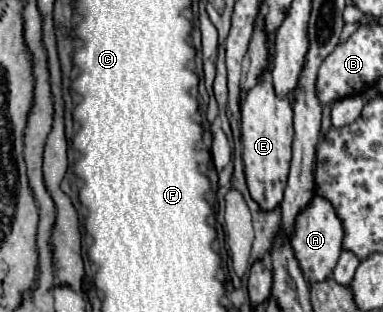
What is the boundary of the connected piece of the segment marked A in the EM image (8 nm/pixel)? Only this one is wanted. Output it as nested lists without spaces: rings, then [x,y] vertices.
[[[313,197],[309,207],[299,213],[295,233],[291,237],[291,247],[295,251],[295,259],[299,261],[299,267],[311,285],[325,281],[333,273],[333,269],[339,261],[339,255],[341,255],[341,241],[343,241],[341,221],[335,215],[331,203],[327,203],[321,197]]]

